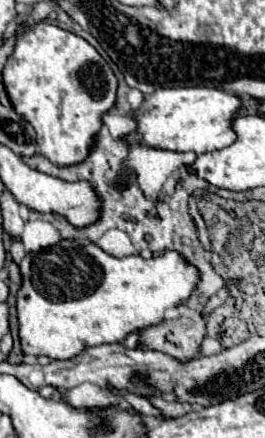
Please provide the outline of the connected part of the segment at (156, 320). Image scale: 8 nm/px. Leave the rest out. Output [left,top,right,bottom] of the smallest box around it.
[17,239,199,359]

